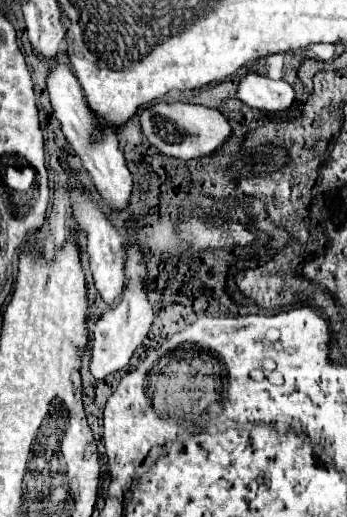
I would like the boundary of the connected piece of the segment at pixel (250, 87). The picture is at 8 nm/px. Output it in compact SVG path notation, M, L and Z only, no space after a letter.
M247 72L237 86L237 98L253 108L279 112L291 106L295 92L285 80L271 80L261 74Z

